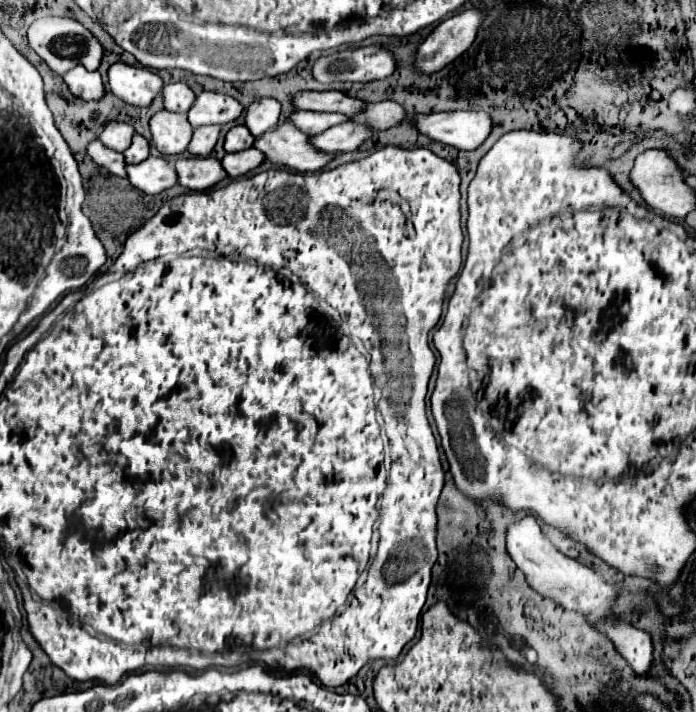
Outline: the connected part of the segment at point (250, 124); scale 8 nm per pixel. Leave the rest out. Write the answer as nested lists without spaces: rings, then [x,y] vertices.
[[[269,97],[255,99],[245,109],[245,125],[253,135],[261,135],[269,127],[277,125],[279,113],[281,113],[281,105],[277,99],[269,99]]]

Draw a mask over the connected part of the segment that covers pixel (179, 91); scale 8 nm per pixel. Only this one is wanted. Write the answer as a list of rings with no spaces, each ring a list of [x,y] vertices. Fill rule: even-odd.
[[[169,83],[163,87],[163,107],[167,111],[185,113],[195,99],[195,93],[187,87],[187,83]]]

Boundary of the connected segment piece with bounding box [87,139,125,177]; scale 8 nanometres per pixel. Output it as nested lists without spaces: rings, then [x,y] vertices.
[[[93,139],[87,145],[87,155],[103,169],[107,169],[109,173],[117,175],[117,177],[125,177],[125,159],[121,153],[109,151],[99,139]]]

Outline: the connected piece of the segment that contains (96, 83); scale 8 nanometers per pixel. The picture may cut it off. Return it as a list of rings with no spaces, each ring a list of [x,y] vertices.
[[[81,63],[63,73],[63,81],[67,83],[69,91],[83,101],[93,101],[103,97],[101,75],[97,71],[87,71]]]

